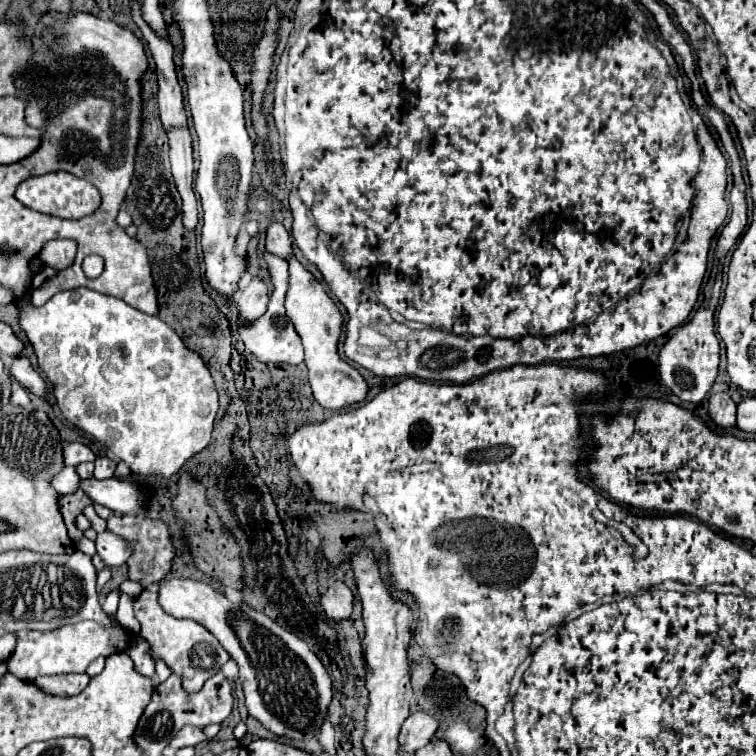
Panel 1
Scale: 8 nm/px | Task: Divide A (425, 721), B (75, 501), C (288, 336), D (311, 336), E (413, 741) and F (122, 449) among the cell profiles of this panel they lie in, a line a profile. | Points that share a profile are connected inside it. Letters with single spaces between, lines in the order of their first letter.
A E
B
C
D
F

